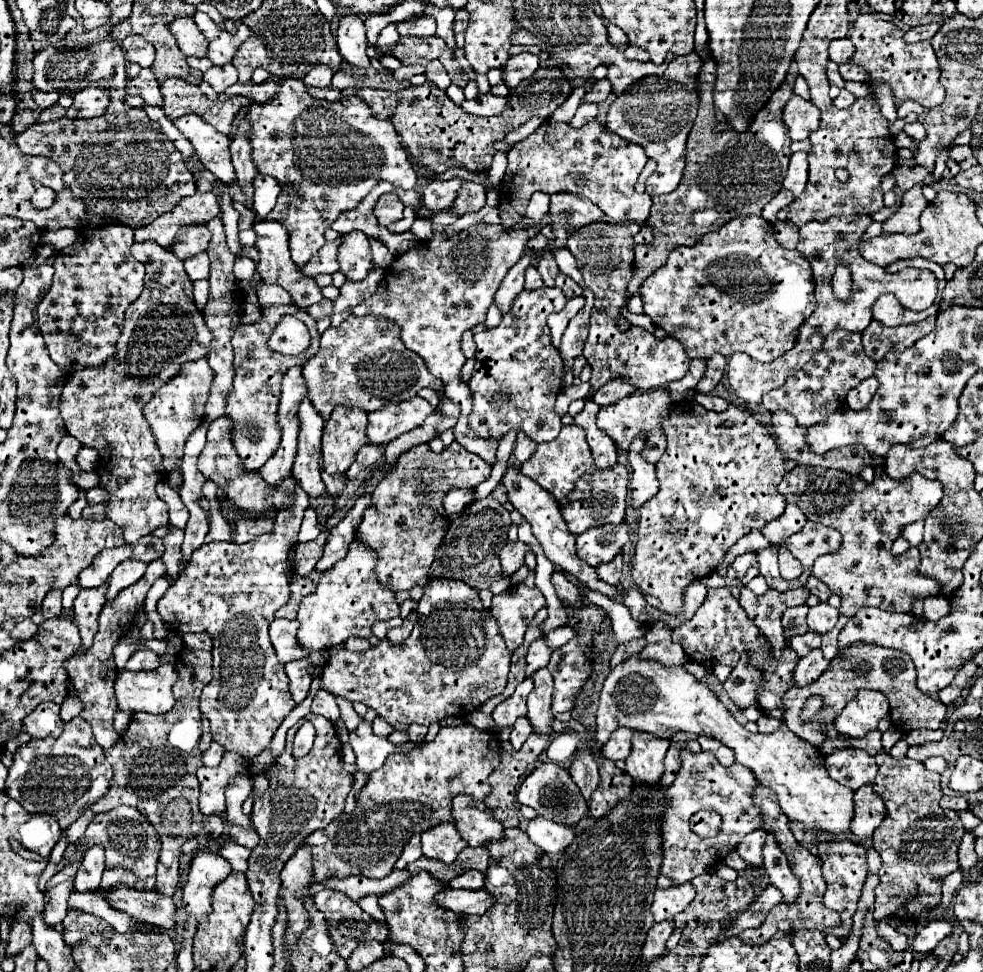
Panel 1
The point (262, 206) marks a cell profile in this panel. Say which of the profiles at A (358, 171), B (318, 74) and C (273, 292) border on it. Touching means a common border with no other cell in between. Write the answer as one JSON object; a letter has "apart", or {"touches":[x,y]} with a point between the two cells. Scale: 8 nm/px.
{"A":{"touches":[270,176]},"B":"apart","C":"apart"}

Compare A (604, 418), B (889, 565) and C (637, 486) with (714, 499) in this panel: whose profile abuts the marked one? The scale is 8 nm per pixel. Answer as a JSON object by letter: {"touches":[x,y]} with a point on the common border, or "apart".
{"A":{"touches":[664,432]},"B":{"touches":[778,489]},"C":{"touches":[657,490]}}

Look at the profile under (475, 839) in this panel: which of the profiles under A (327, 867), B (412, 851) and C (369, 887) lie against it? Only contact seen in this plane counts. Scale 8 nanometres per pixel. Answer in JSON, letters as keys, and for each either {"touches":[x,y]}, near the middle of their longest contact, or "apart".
{"A":{"touches":[464,794]},"B":"apart","C":"apart"}

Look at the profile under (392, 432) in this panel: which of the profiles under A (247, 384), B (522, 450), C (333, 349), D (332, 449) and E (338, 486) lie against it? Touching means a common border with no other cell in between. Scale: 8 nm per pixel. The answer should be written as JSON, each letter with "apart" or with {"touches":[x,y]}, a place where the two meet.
{"A":"apart","B":"apart","C":{"touches":[392,402]},"D":{"touches":[365,429]},"E":"apart"}

